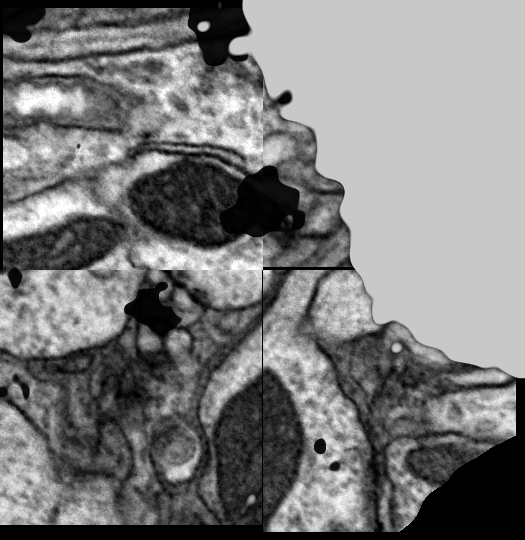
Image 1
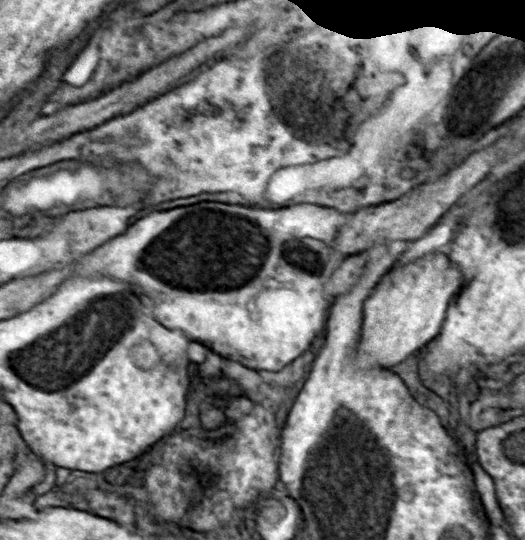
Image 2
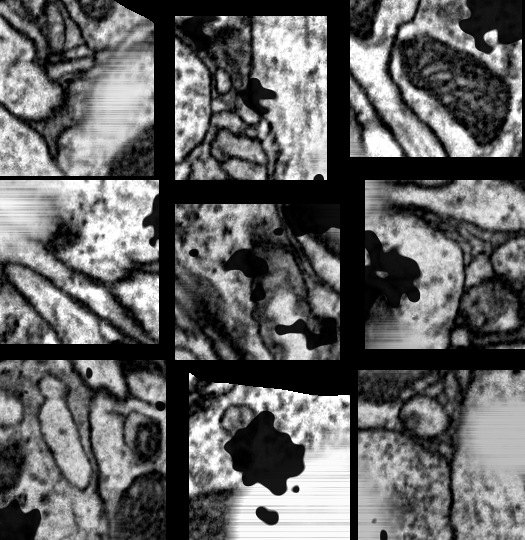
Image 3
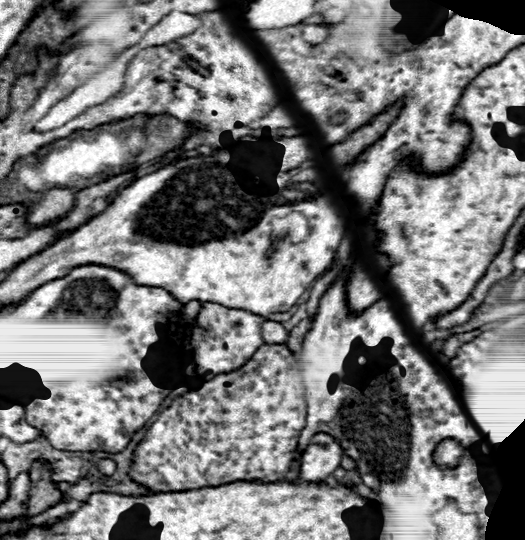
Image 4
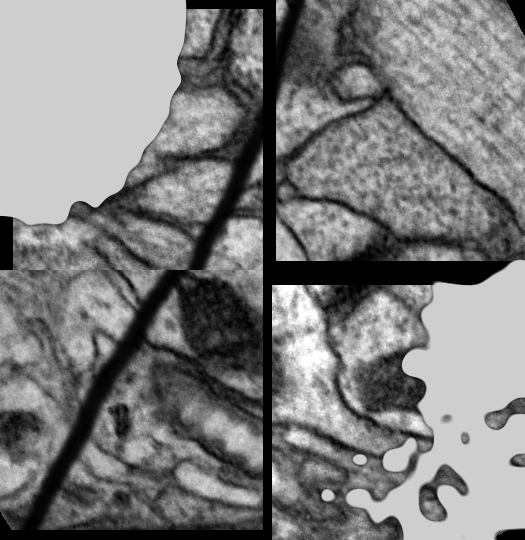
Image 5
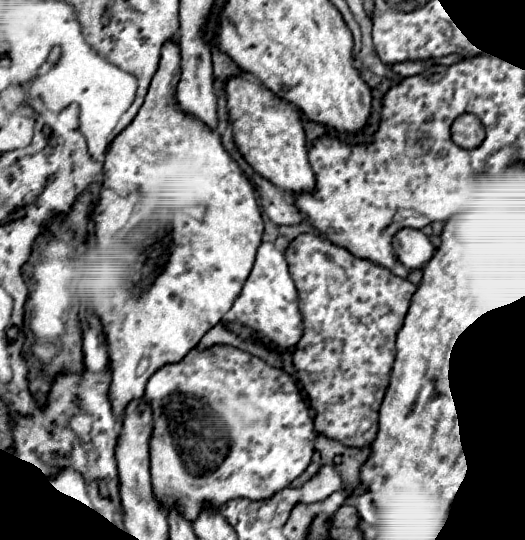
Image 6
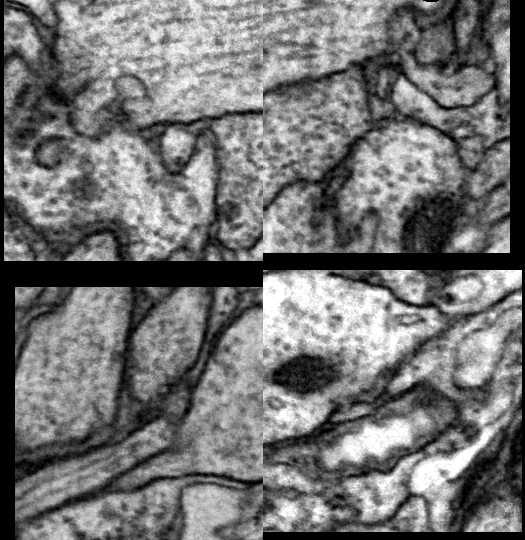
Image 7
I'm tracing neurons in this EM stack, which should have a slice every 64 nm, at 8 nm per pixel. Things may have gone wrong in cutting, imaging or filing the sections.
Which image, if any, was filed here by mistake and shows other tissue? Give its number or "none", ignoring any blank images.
none

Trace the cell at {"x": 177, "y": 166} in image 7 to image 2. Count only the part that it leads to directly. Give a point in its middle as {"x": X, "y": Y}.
{"x": 276, "y": 534}

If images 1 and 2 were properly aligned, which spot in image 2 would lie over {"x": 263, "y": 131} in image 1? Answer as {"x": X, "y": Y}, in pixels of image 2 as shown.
{"x": 266, "y": 171}

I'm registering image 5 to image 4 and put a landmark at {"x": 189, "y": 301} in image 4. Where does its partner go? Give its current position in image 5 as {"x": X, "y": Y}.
{"x": 320, "y": 308}

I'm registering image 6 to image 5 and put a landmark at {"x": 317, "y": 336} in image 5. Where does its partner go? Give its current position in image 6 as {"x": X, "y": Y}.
{"x": 193, "y": 326}

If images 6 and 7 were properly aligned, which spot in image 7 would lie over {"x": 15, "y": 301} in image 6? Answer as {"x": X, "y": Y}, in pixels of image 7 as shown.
{"x": 417, "y": 461}

